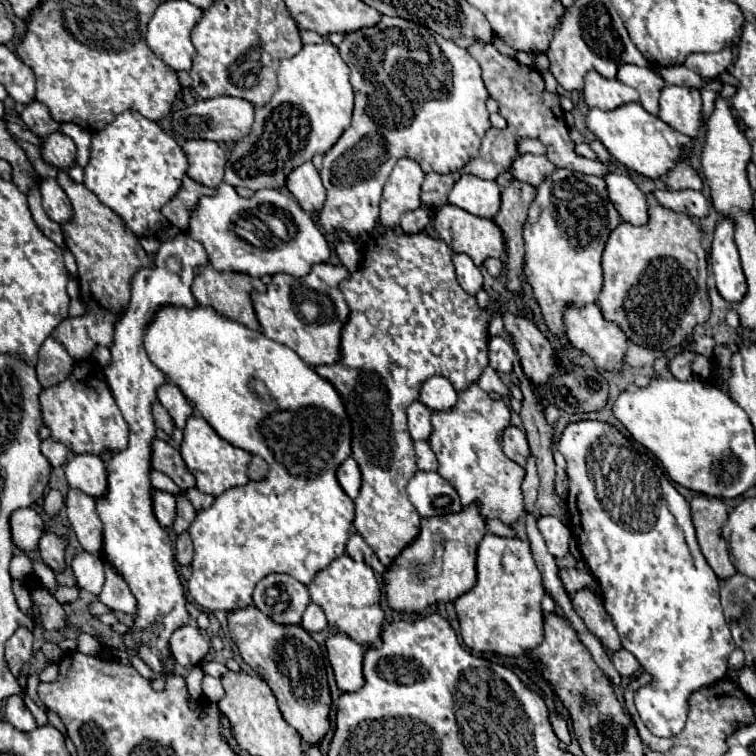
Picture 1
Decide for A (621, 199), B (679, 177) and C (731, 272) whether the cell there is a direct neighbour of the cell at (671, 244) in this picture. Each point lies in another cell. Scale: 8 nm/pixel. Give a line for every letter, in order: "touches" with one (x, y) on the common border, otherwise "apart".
A: touches (638, 225)
B: apart
C: touches (709, 267)

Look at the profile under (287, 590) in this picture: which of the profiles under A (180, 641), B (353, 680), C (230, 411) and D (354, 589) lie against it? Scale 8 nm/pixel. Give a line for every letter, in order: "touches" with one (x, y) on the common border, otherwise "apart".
A: apart
B: apart
C: touches (278, 573)
D: touches (308, 593)

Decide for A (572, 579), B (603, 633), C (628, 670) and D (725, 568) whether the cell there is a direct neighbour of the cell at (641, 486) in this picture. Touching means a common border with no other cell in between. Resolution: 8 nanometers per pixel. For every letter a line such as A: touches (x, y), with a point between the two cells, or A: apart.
A: touches (589, 571)
B: touches (612, 623)
C: touches (632, 654)
D: touches (709, 565)

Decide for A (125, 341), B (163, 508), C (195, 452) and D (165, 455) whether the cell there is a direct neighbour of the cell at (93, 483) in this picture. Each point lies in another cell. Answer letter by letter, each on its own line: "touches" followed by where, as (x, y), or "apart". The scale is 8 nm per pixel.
A: touches (105, 478)
B: apart
C: apart
D: apart

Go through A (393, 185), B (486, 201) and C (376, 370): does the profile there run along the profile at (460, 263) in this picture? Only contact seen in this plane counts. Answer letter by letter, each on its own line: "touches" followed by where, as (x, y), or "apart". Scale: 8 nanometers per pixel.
A: apart
B: apart
C: touches (457, 279)

